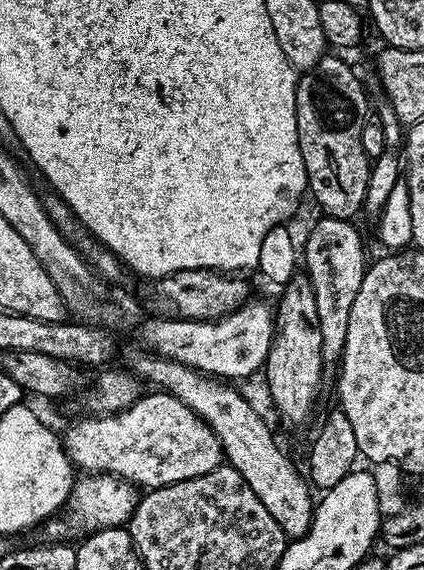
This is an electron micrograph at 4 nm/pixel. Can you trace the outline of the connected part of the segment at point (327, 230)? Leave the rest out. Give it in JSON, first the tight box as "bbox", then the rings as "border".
{"bbox":[301,216,369,364],"border":[[[326,216],[320,219],[308,232],[307,243],[304,246],[302,243],[301,266],[313,288],[313,304],[317,304],[324,363],[335,364],[343,357],[345,332],[349,330],[349,312],[353,312],[353,300],[357,300],[357,292],[369,262],[363,251],[363,238],[354,221]]]}

